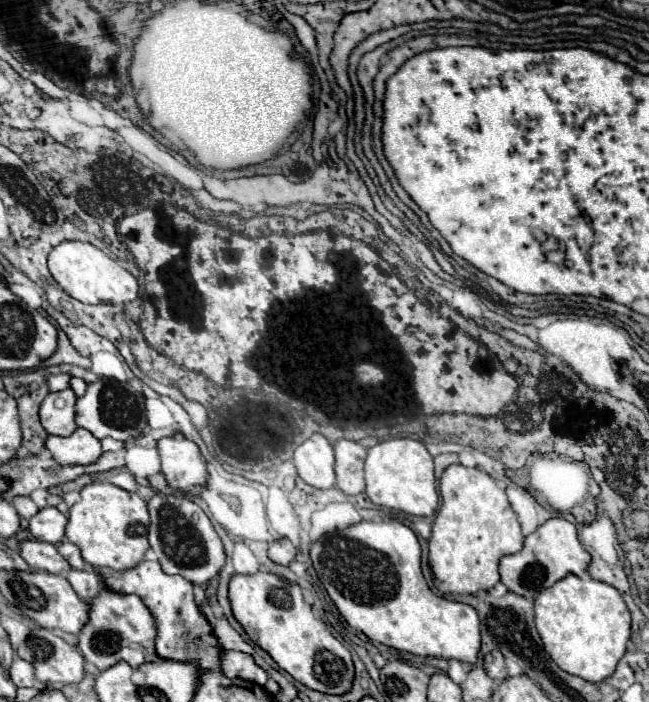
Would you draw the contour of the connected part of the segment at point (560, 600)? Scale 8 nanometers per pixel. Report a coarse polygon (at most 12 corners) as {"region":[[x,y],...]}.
{"region":[[567,575],[535,599],[551,659],[613,675],[631,615],[613,585]]}

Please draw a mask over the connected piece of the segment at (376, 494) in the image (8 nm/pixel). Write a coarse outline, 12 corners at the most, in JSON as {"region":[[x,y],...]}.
{"region":[[397,437],[371,447],[365,493],[409,515],[439,507],[433,457]]}

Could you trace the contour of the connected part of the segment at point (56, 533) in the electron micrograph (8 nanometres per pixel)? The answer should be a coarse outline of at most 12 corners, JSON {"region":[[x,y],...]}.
{"region":[[45,507],[29,521],[35,539],[59,545],[67,517]]}

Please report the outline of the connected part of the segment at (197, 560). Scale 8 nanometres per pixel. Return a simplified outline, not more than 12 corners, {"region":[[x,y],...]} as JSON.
{"region":[[155,493],[149,543],[163,571],[205,585],[223,543],[189,497]]}

